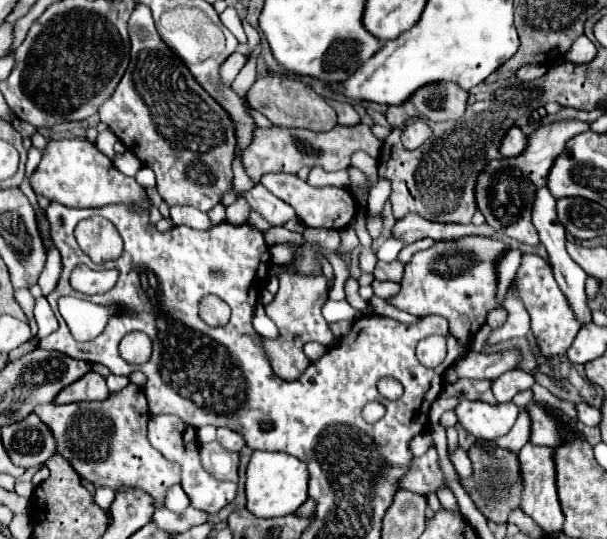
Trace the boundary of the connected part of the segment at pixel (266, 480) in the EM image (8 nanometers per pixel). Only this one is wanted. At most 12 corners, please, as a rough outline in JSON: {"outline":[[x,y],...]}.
{"outline":[[255,451],[247,509],[285,517],[307,501],[309,471],[287,453]]}

